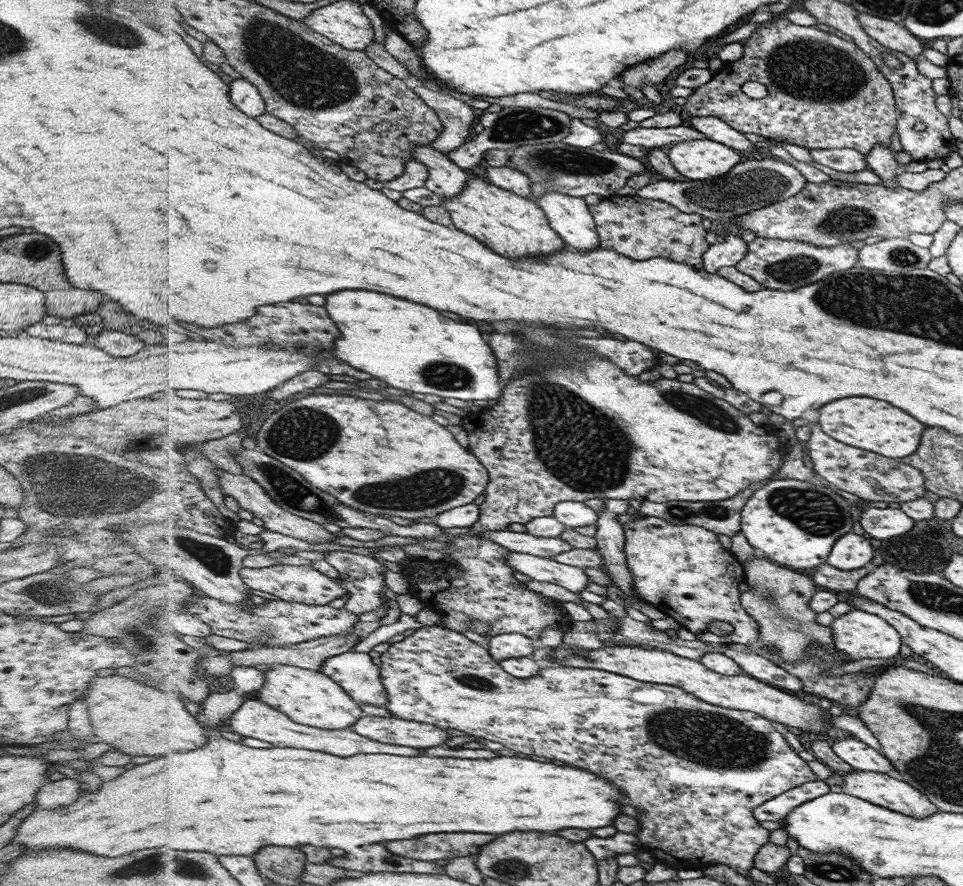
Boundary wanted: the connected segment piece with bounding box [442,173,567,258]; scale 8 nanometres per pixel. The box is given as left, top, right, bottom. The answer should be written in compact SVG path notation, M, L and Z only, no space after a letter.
M471 173L464 188L456 196L442 199L442 205L449 211L458 230L480 238L480 242L492 246L496 254L504 254L506 258L546 256L567 246L563 237L550 225L546 212L536 201L504 190L485 177Z

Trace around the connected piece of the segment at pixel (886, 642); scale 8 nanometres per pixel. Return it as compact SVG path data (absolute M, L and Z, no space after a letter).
M850 610L848 613L834 618L831 625L832 638L838 651L850 657L861 658L895 658L902 652L902 636L886 619L869 614L864 610Z

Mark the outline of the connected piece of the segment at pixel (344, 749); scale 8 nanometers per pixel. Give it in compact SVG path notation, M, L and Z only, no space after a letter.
M250 699L231 718L228 730L237 732L244 737L259 738L272 742L276 746L292 746L292 748L308 748L308 750L320 750L320 752L330 752L330 754L340 754L340 756L356 756L356 754L380 754L380 750L390 752L390 754L400 754L400 756L418 756L418 750L410 746L392 746L385 742L376 742L376 739L368 738L362 734L356 734L352 729L326 730L318 727L308 726L296 722L284 711L278 710L258 699Z

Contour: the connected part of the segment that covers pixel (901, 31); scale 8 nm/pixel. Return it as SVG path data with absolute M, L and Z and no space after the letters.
M858 14L858 19L869 35L889 49L907 54L910 58L918 58L927 43L914 36L902 23L868 14Z

